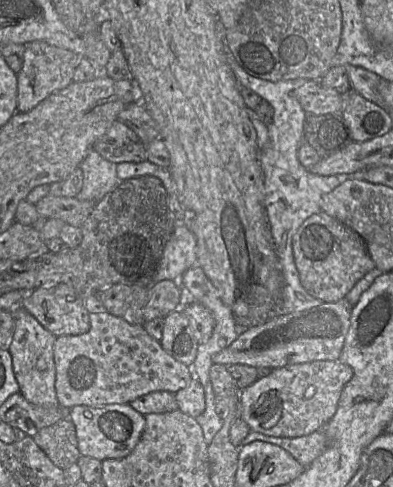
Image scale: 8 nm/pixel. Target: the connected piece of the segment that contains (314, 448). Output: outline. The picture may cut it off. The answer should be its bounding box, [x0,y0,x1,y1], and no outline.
[241,430,328,468]

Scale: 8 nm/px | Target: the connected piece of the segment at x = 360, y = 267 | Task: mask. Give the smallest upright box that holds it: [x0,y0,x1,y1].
[293,211,376,303]

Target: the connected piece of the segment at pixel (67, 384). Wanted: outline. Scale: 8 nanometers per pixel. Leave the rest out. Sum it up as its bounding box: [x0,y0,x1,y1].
[54,312,194,408]

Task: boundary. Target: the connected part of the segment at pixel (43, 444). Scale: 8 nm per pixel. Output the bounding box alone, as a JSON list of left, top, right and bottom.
[33,419,81,470]

